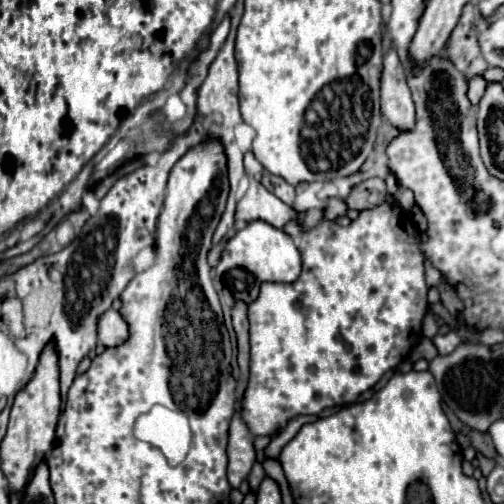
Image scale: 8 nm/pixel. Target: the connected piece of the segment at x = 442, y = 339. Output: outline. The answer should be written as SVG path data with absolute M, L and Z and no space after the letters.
M448 332L448 334L444 334L444 336L438 334L438 336L434 338L434 344L436 344L436 348L438 348L440 354L450 354L450 352L454 352L460 342L462 342L462 340L460 340L460 336L458 336L456 332Z

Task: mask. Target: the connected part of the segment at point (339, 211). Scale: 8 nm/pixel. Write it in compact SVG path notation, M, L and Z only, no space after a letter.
M328 198L326 208L324 208L324 220L336 220L338 216L346 214L346 204L344 200L338 198Z

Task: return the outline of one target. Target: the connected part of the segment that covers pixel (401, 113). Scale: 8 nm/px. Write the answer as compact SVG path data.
M390 46L384 54L380 98L382 98L382 116L390 124L394 124L398 130L410 130L414 126L416 120L414 102L404 78L402 62L394 46Z

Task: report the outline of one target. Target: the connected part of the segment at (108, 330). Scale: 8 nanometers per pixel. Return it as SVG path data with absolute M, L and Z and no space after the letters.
M106 310L98 318L98 342L108 346L118 346L128 338L128 324L120 318L116 310Z

